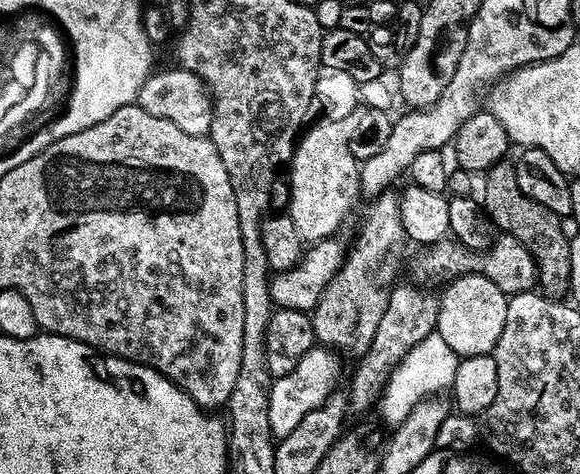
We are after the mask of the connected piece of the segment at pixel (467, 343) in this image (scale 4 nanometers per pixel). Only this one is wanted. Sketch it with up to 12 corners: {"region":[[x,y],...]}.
{"region":[[463,275],[439,297],[436,334],[462,358],[490,354],[508,296]]}

